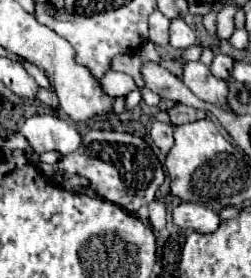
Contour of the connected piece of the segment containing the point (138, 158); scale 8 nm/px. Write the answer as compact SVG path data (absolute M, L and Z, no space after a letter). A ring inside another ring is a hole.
M89 130L81 146L73 152L63 156L57 164L39 164L39 170L47 176L53 178L57 172L59 174L79 174L89 180L89 188L105 198L107 202L113 202L121 206L123 210L135 214L141 206L147 206L149 202L155 200L155 192L163 184L163 168L157 156L153 154L151 146L133 134L127 132L115 132L115 130Z

